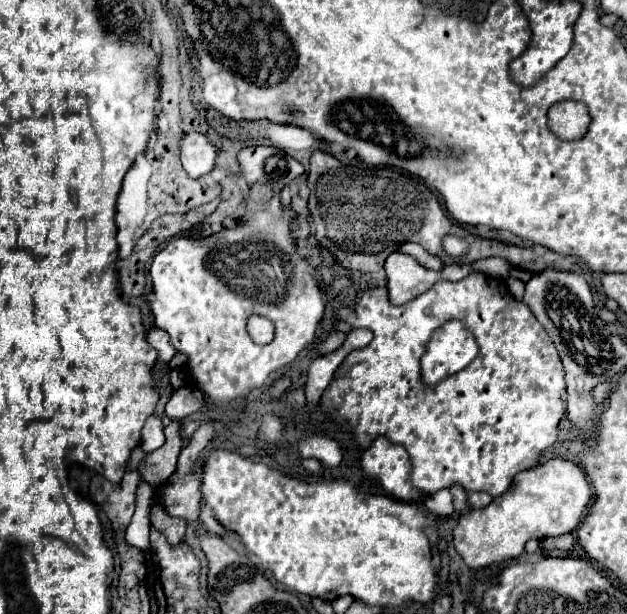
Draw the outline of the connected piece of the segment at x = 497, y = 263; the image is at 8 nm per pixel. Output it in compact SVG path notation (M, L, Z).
M484 258L478 260L474 266L480 268L480 272L486 272L488 276L496 276L496 278L506 278L510 264L504 258Z

